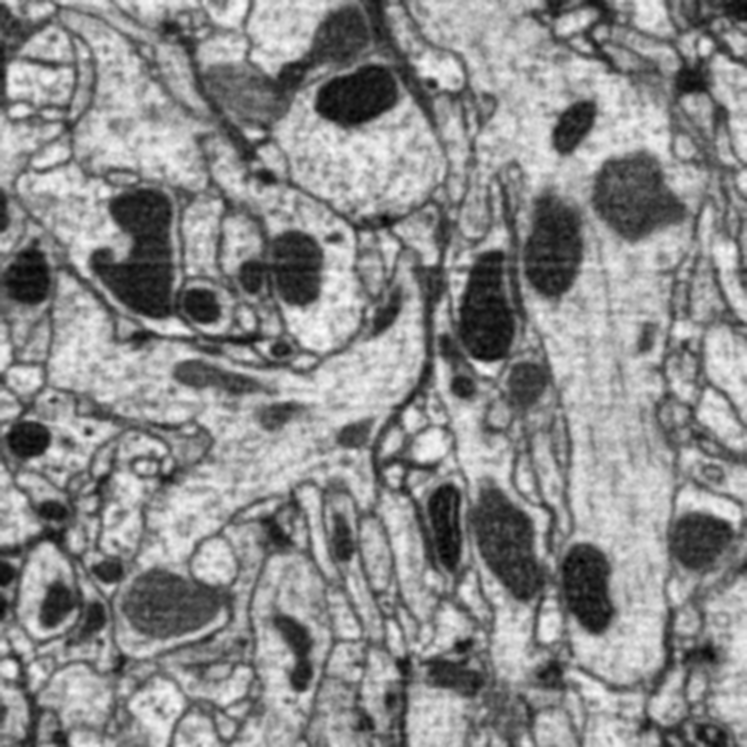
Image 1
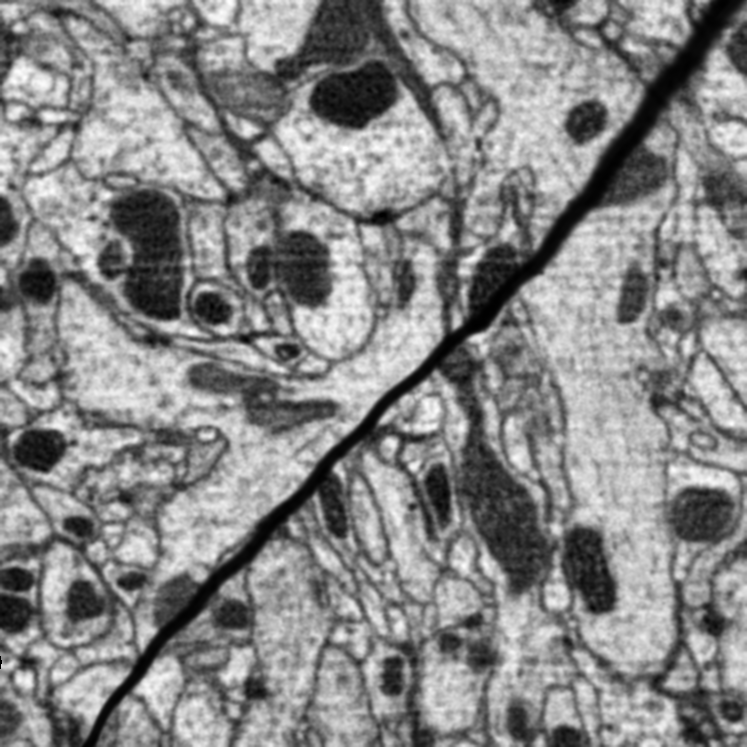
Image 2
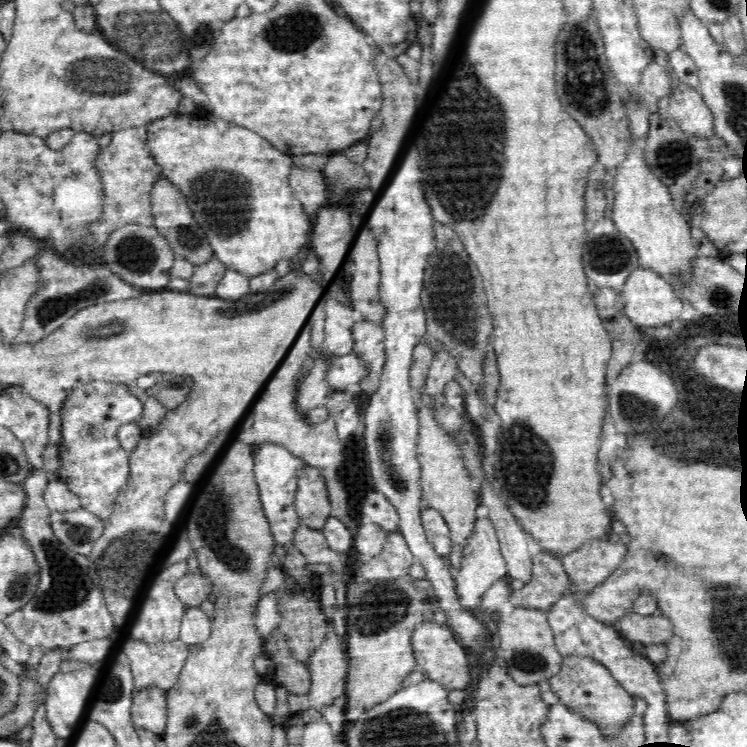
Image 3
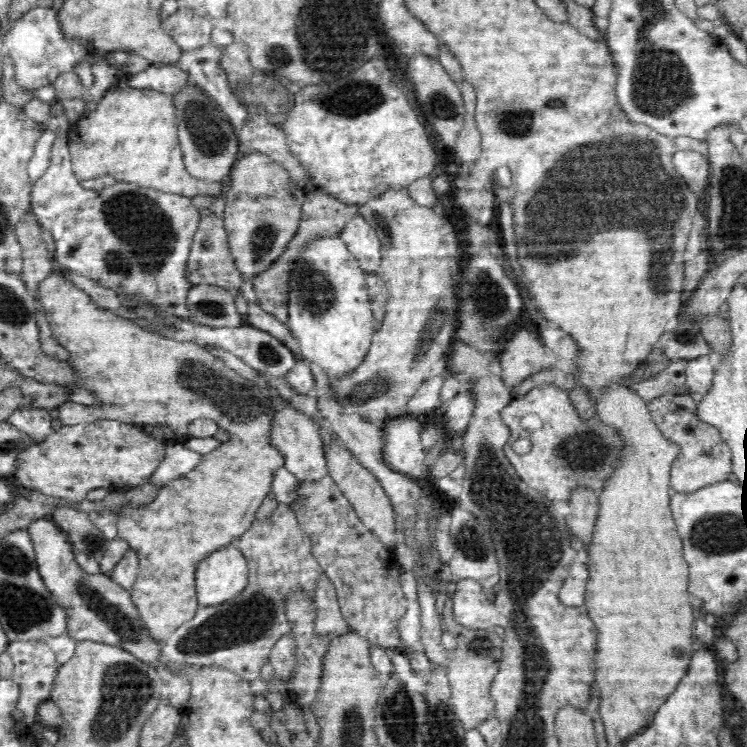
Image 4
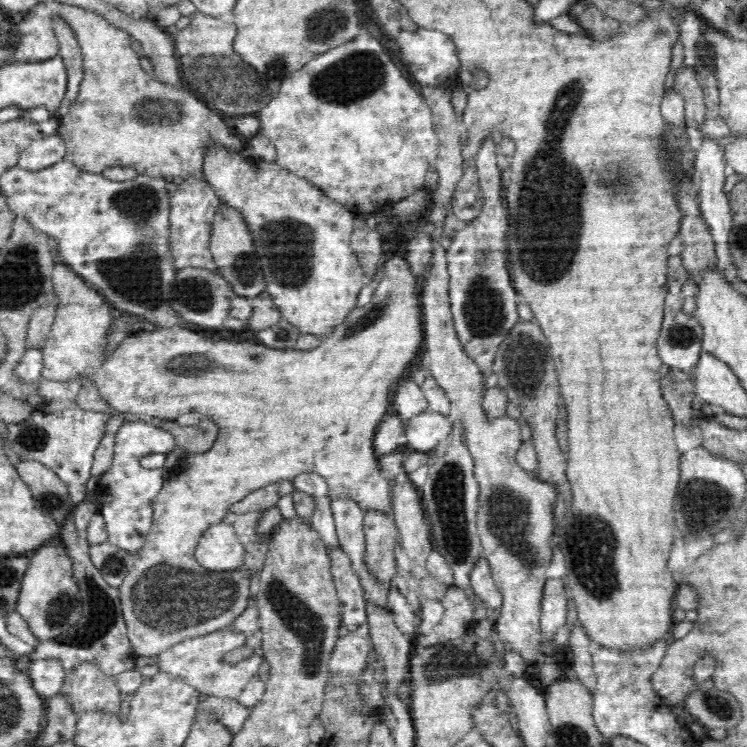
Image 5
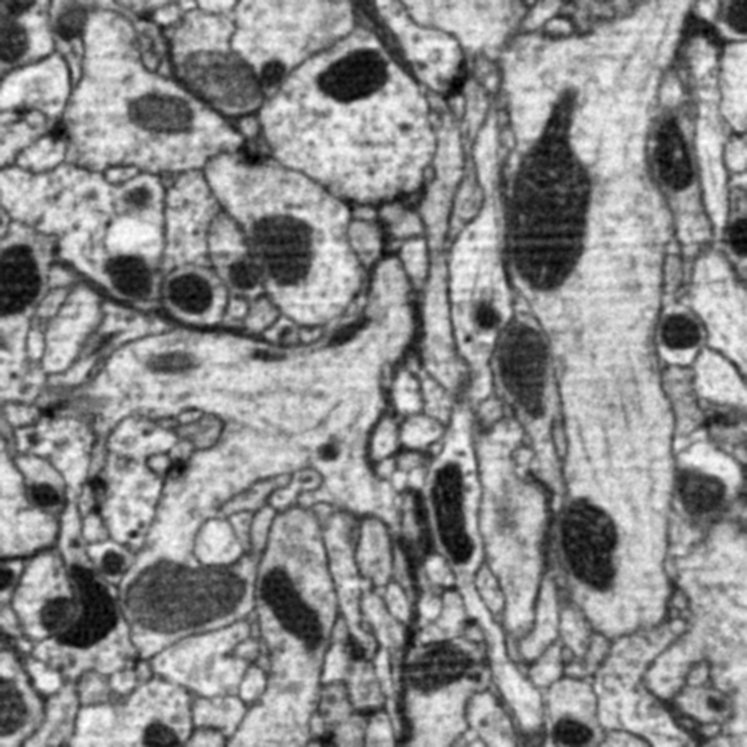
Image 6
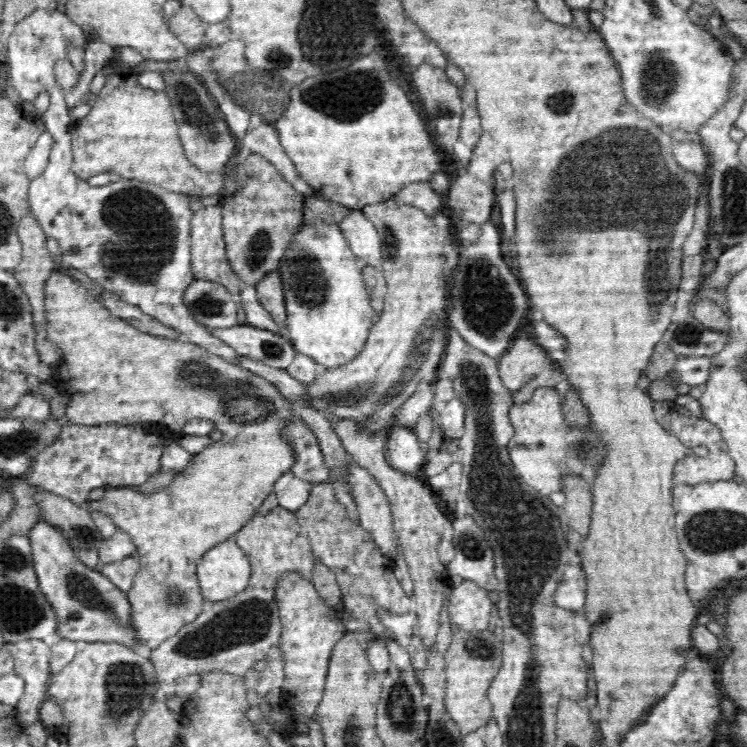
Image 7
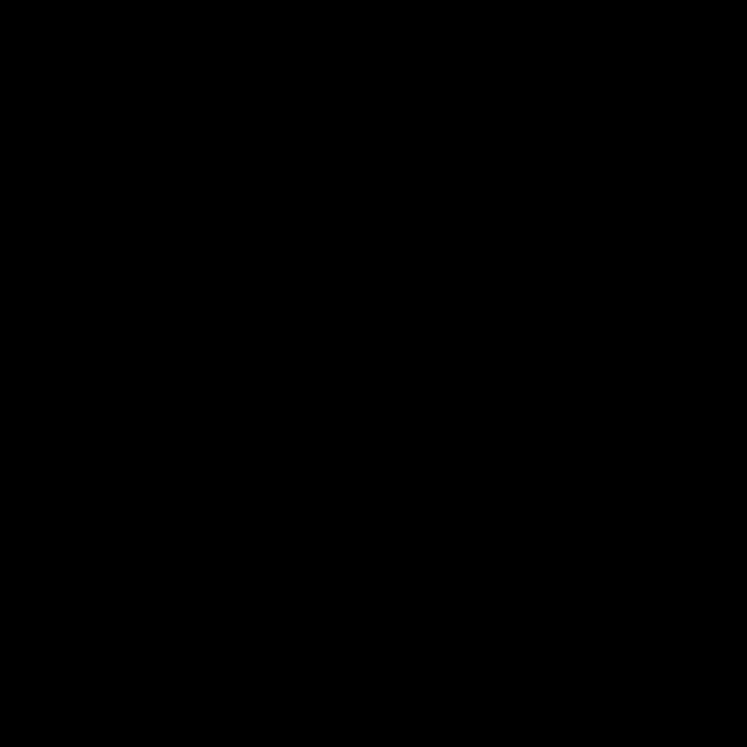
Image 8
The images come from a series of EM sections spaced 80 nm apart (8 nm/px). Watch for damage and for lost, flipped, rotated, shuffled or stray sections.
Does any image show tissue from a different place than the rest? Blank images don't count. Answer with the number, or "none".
none

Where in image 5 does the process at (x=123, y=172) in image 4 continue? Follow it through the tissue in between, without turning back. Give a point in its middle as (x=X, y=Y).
(x=123, y=117)

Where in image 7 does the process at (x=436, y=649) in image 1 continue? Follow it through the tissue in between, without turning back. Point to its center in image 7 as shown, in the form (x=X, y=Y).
(x=470, y=605)

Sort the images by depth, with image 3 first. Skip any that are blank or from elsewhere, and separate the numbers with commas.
3, 6, 5, 1, 2, 7, 4

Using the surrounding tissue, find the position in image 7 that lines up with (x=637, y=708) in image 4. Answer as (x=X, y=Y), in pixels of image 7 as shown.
(x=637, y=708)

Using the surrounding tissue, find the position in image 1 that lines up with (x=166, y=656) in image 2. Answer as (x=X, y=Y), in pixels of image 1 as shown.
(x=169, y=674)

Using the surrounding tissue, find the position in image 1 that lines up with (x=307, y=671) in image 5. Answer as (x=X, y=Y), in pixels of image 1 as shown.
(x=295, y=682)

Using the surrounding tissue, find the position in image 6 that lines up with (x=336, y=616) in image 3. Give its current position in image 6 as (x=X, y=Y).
(x=389, y=675)

